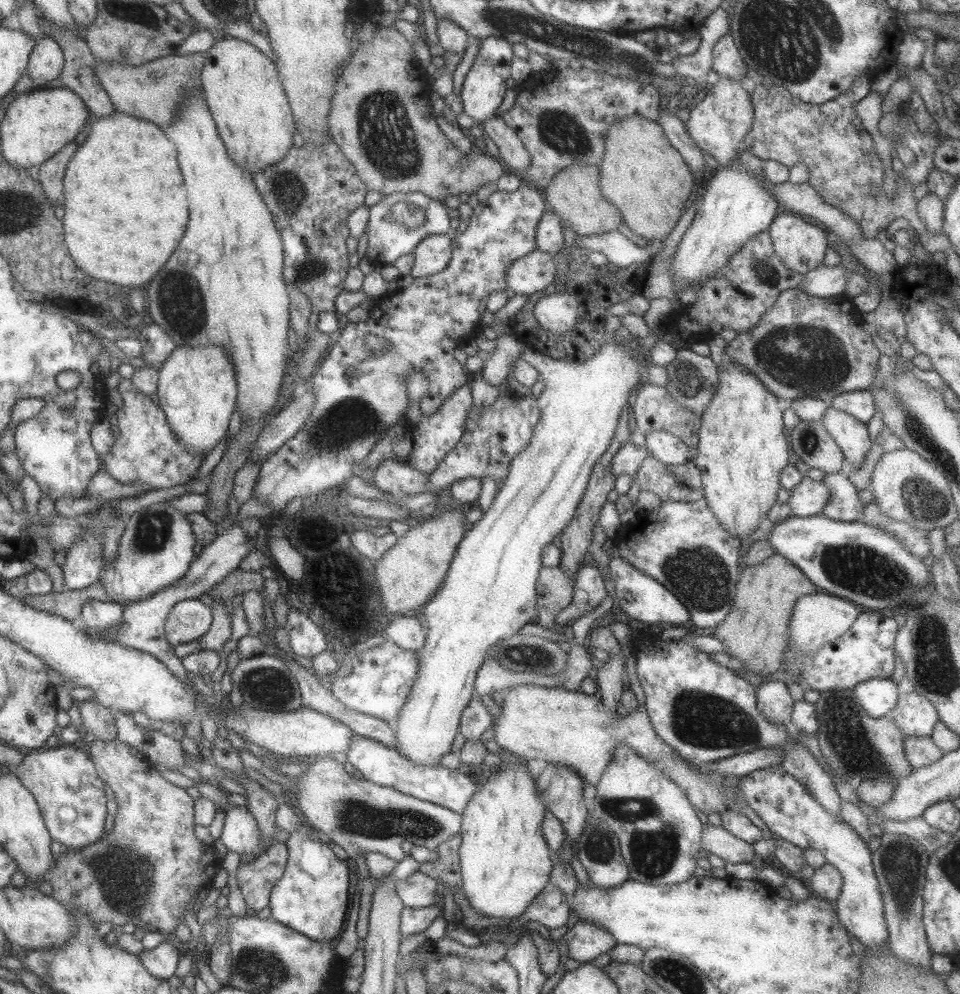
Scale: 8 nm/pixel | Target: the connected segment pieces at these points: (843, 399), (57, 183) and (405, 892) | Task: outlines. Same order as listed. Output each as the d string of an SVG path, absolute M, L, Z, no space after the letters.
M868 389L842 392L834 396L828 404L865 424L874 413L872 394Z
M74 140L69 141L67 144L64 144L53 156L50 156L38 166L37 179L43 187L46 197L54 206L63 206L64 204L62 178L64 177L64 172L69 159L73 156L73 153L78 147L75 144Z
M421 871L396 881L394 889L404 907L423 908L434 902L437 881Z

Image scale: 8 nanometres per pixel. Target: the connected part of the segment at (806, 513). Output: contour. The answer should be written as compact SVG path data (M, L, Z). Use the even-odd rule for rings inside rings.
M803 476L790 490L787 506L791 514L797 517L809 517L821 513L830 499L830 488L821 481Z

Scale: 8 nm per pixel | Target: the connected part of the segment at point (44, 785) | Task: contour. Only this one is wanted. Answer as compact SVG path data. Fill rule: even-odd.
M64 745L60 748L35 749L21 759L21 764L12 768L15 777L35 799L45 828L50 838L65 848L83 848L103 836L103 822L106 814L103 782L97 776L93 762L83 746ZM71 806L75 818L65 822L59 818L59 808Z

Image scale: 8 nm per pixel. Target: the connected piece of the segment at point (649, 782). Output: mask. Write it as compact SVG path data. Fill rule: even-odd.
M625 745L613 747L613 758L595 785L596 793L588 805L589 813L602 820L619 841L619 851L631 880L643 884L672 885L687 880L695 868L695 854L701 843L702 824L685 793L659 770L651 767Z

